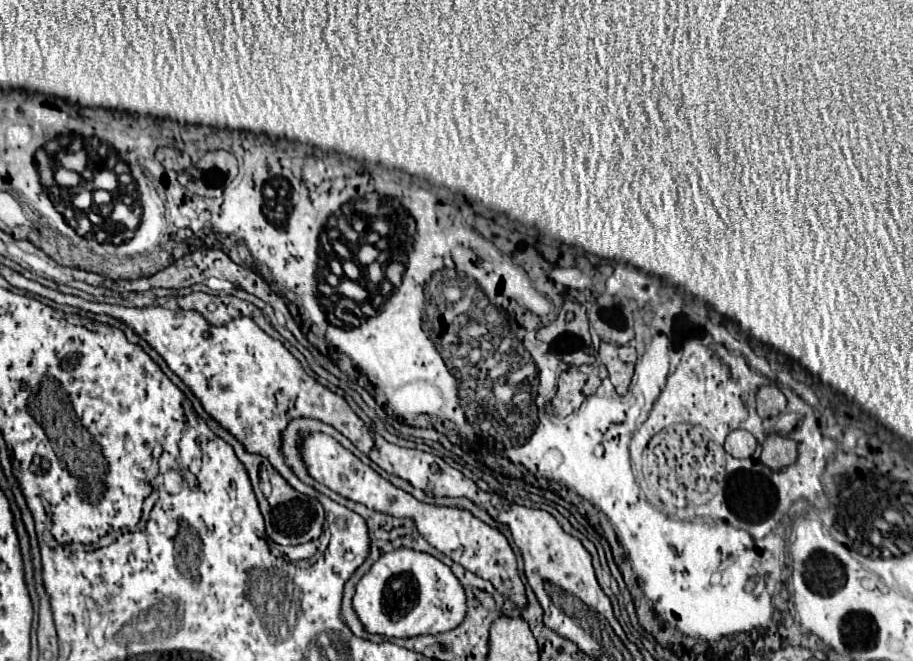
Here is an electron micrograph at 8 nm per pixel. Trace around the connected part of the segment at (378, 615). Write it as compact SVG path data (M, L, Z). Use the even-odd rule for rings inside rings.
M398 548L382 554L358 580L352 606L366 632L414 638L420 634L440 634L456 628L466 614L466 596L458 578L446 564L430 554Z

